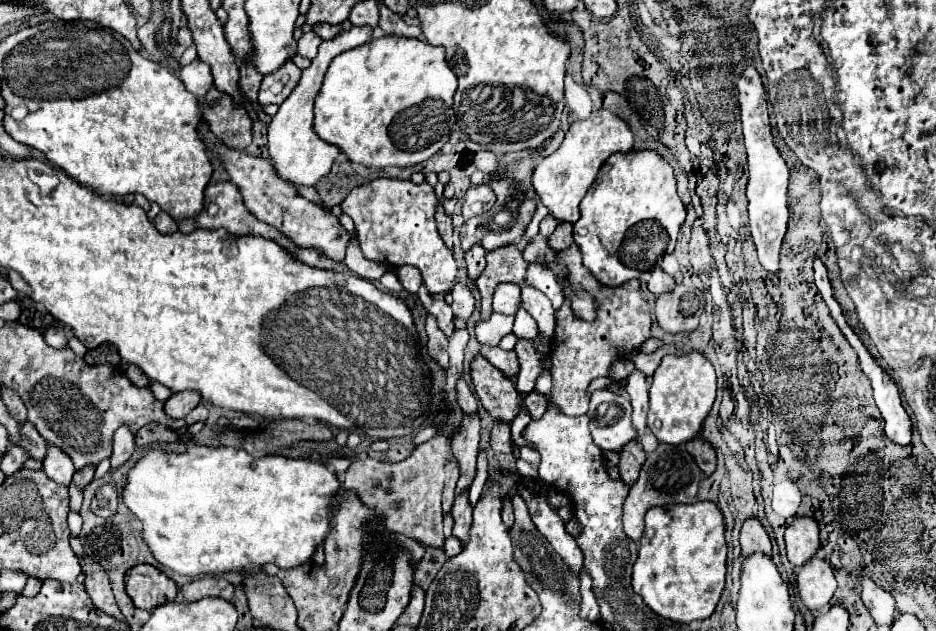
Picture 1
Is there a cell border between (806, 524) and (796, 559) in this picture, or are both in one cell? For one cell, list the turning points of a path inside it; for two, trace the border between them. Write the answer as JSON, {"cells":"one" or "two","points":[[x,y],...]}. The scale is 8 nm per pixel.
{"cells":"one","points":[[802,540]]}

